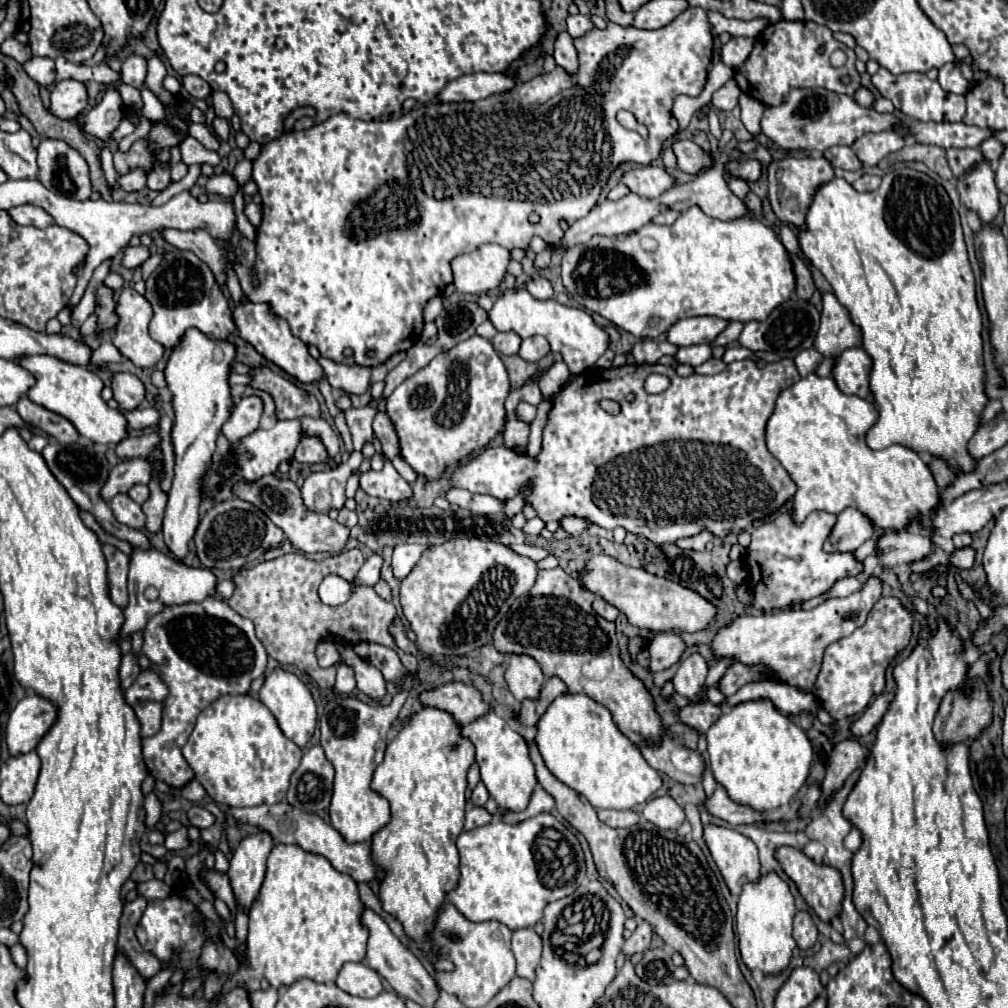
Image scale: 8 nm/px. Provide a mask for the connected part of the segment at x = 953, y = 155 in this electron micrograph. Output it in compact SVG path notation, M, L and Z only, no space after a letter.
M952 148L952 150L946 150L946 158L954 176L962 176L984 156L980 154L978 148Z

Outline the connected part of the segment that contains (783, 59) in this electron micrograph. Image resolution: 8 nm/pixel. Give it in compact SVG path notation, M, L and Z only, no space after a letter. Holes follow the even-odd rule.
M780 20L774 24L768 24L754 40L754 50L748 56L748 60L734 70L734 80L740 86L742 92L750 94L764 106L778 106L784 102L788 90L794 88L826 88L838 94L852 96L860 88L860 74L854 68L856 54L852 48L846 48L842 42L838 42L826 26L820 26L816 22L790 22ZM826 44L826 52L818 54L818 46ZM842 48L848 54L848 62L844 68L834 68L830 64L830 54ZM848 74L852 82L846 86L840 82L840 78Z

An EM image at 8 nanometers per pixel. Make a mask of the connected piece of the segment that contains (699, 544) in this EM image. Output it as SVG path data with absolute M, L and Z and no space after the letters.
M700 532L698 536L692 536L692 538L684 538L684 540L676 540L674 544L676 546L680 546L680 548L684 548L684 550L696 550L696 552L704 552L704 546L706 546L706 542L712 538L712 534L710 532Z

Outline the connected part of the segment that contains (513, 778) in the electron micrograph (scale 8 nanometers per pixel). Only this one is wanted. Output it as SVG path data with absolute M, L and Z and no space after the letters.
M494 712L484 714L484 718L476 718L476 722L468 722L468 726L462 724L460 734L462 738L468 738L476 746L476 764L480 766L482 782L486 784L490 796L498 802L498 806L514 812L524 810L528 806L532 790L536 788L534 764L528 756L526 740Z

